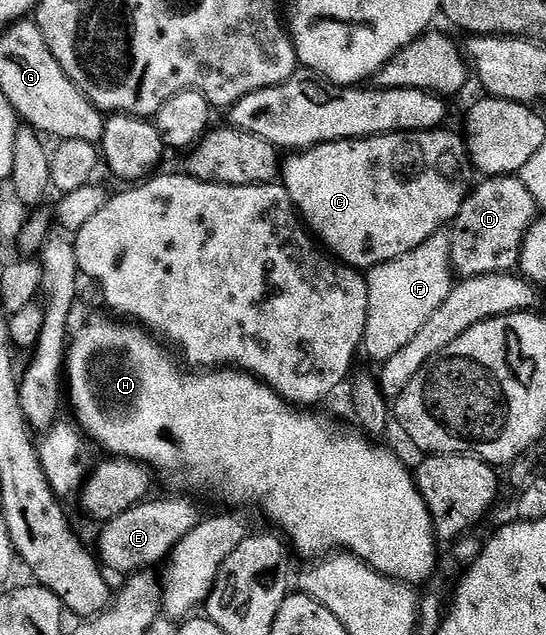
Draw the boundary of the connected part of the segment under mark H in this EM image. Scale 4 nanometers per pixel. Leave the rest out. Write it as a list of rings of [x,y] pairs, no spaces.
[[[108,317],[94,318],[92,326],[82,330],[80,337],[71,338],[66,350],[66,397],[67,400],[68,397],[72,400],[72,409],[76,412],[75,424],[80,426],[93,446],[101,445],[108,452],[105,454],[112,457],[129,457],[131,461],[141,461],[157,474],[169,473],[178,484],[185,485],[188,489],[205,489],[208,493],[221,493],[236,505],[257,505],[264,512],[265,519],[277,525],[275,528],[286,538],[295,556],[305,557],[308,563],[315,563],[332,556],[333,553],[347,551],[354,557],[360,557],[382,575],[393,577],[395,581],[402,581],[406,585],[420,587],[423,581],[431,579],[432,572],[436,569],[436,545],[438,546],[437,530],[431,511],[420,493],[413,470],[407,469],[390,450],[383,449],[380,443],[373,443],[360,431],[350,434],[349,437],[339,437],[335,427],[326,418],[319,417],[316,411],[298,411],[297,406],[285,401],[268,384],[253,377],[251,373],[235,367],[200,372],[185,371],[181,362],[174,356],[173,350],[157,340],[149,330],[124,319]]]

